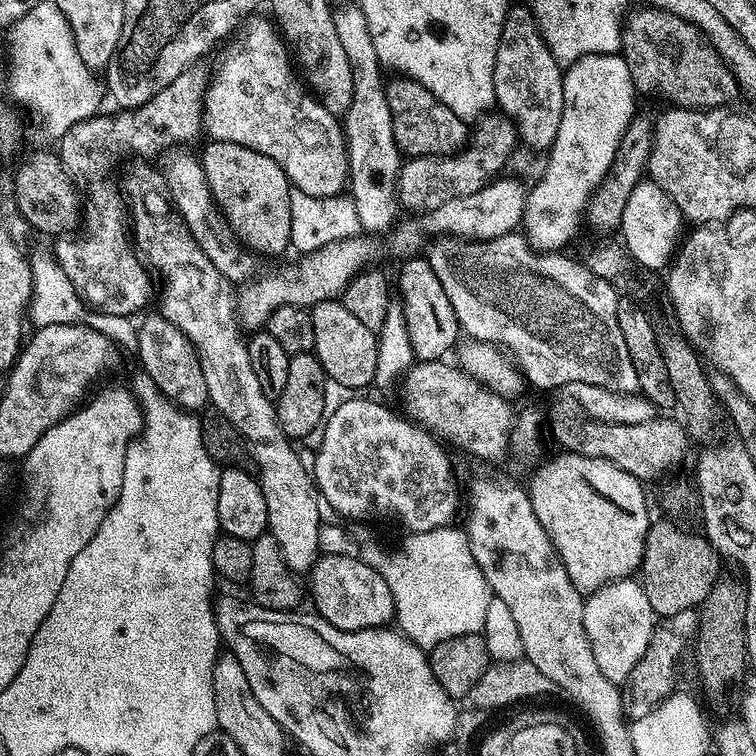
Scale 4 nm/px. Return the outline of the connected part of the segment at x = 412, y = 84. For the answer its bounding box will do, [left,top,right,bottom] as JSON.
[384,74,470,158]

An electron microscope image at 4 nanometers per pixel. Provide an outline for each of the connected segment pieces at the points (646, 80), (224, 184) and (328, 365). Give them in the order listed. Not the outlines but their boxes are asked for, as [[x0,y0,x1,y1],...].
[[622,6,742,110],[198,140,294,257],[311,299,378,388]]

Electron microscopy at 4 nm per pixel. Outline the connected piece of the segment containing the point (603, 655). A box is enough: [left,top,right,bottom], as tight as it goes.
[591,579,654,686]

